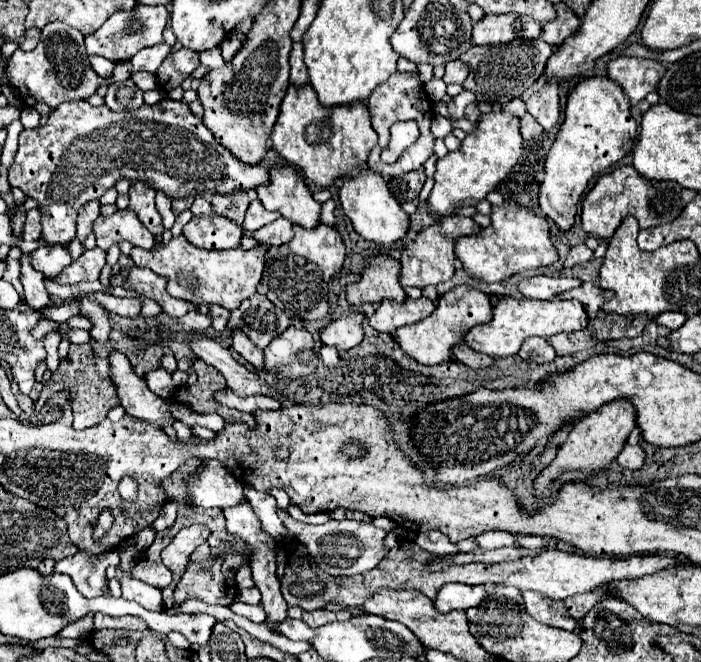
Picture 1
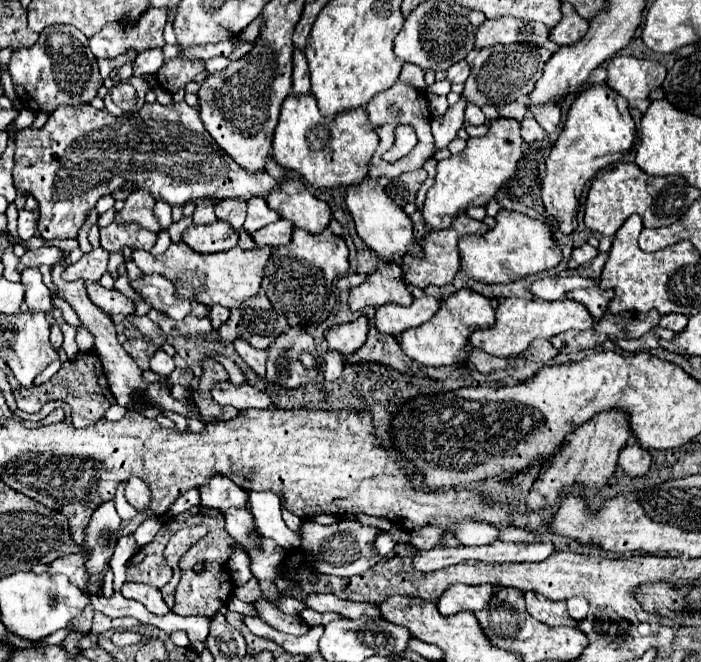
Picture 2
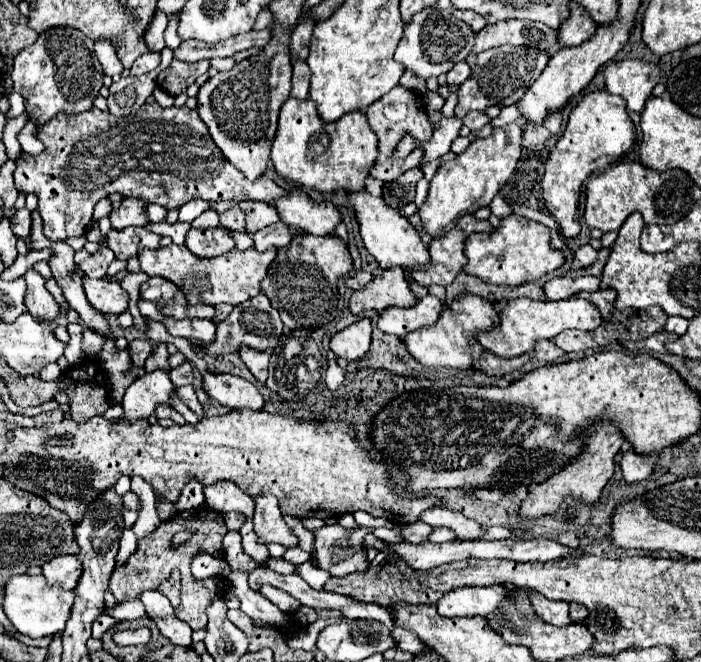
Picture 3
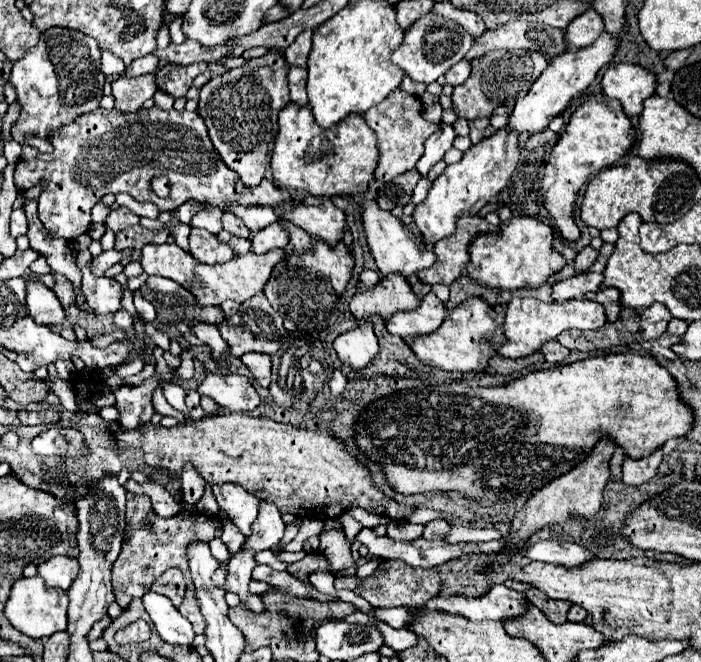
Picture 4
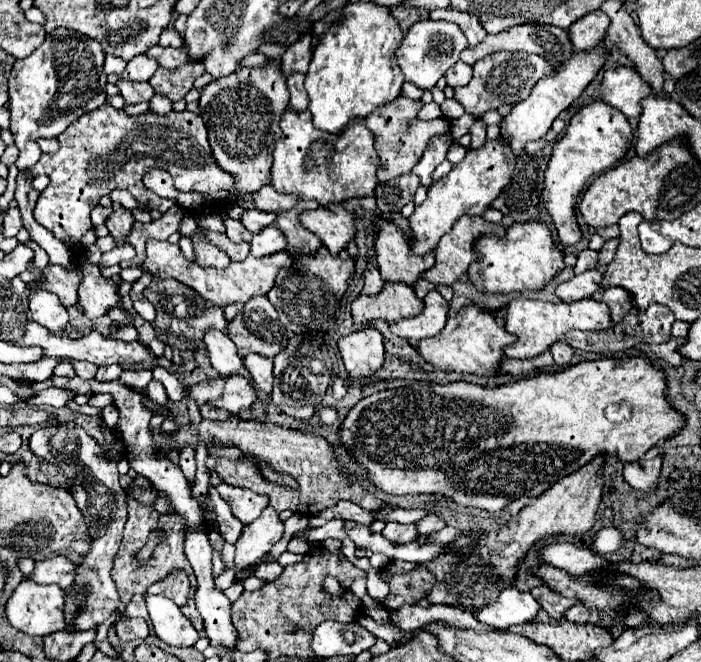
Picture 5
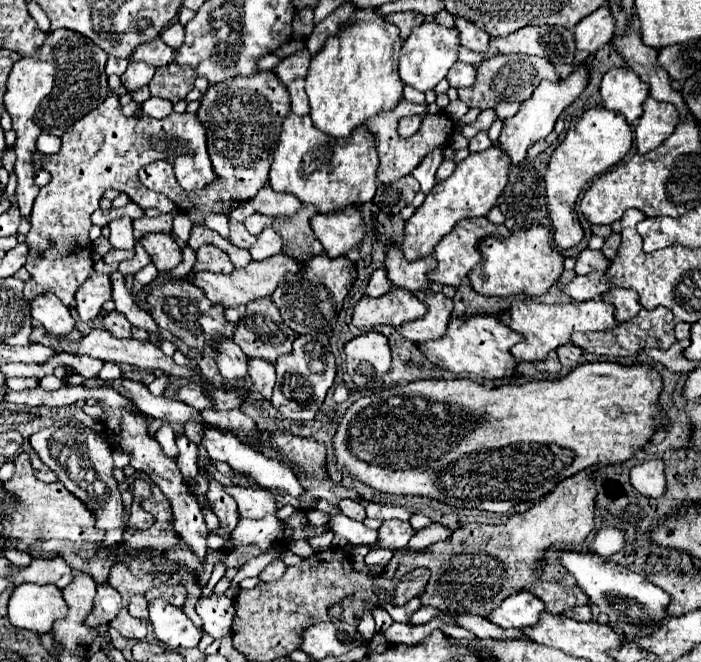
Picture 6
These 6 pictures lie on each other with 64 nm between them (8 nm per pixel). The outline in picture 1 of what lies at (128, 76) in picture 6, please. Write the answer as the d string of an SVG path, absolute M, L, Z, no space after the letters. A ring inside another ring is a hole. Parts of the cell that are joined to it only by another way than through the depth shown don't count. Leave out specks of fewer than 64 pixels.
M166 42L144 48L144 52L138 52L130 62L132 62L132 72L156 72L156 68L162 64L162 60L168 56L170 46Z

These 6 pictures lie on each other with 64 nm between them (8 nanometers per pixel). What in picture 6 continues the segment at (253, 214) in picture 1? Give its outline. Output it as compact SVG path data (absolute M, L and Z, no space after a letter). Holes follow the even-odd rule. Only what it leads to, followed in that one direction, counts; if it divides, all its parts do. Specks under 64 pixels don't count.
M254 214L254 216L250 216L246 222L244 222L244 226L246 226L246 230L250 232L250 234L254 234L254 236L258 236L264 228L268 228L272 224L272 218L270 216L264 216L264 214Z

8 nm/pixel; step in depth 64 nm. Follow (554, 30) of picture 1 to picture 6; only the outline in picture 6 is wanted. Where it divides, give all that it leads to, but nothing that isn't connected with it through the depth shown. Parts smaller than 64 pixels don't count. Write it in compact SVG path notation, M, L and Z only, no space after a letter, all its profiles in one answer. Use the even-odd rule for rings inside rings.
M608 6L598 8L596 12L588 14L574 26L574 36L576 36L576 46L578 50L586 50L588 54L596 54L604 46L612 42L614 36L614 16L608 10Z

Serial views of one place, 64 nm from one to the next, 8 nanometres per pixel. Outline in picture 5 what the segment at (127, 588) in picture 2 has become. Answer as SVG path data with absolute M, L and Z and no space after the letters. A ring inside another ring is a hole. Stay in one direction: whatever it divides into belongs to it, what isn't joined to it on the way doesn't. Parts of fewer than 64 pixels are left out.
M146 594L148 614L156 636L168 646L194 646L200 638L192 622L166 596Z

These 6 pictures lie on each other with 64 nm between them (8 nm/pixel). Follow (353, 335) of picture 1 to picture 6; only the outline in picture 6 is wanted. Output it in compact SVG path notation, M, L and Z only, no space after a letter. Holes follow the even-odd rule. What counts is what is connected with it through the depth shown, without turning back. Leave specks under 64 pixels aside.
M368 332L344 346L346 370L358 388L370 388L392 368L392 350L386 336Z

